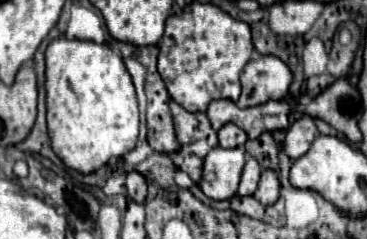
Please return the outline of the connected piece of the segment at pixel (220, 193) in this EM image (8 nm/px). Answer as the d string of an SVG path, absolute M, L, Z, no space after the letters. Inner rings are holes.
M214 147L204 159L204 175L198 183L200 189L210 199L230 199L238 191L244 163L246 153L242 149Z

